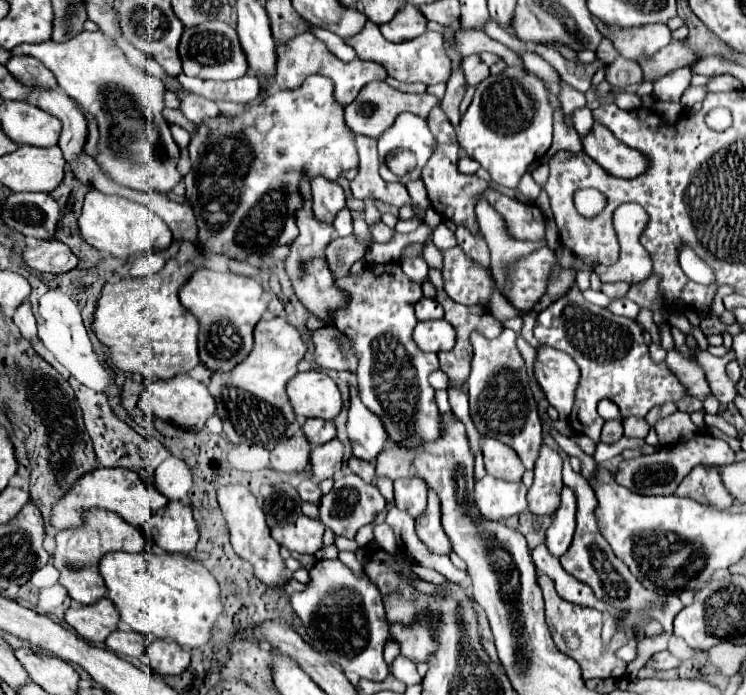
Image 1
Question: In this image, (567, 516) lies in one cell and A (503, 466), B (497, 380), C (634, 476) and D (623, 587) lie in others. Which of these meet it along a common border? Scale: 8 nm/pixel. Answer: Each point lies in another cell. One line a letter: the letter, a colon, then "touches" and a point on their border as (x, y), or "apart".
A: apart
B: apart
C: apart
D: touches (574, 518)

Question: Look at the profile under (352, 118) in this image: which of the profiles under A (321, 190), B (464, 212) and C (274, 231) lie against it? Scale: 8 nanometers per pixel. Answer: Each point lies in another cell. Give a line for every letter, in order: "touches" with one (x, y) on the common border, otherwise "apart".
A: apart
B: touches (431, 110)
C: touches (344, 122)

